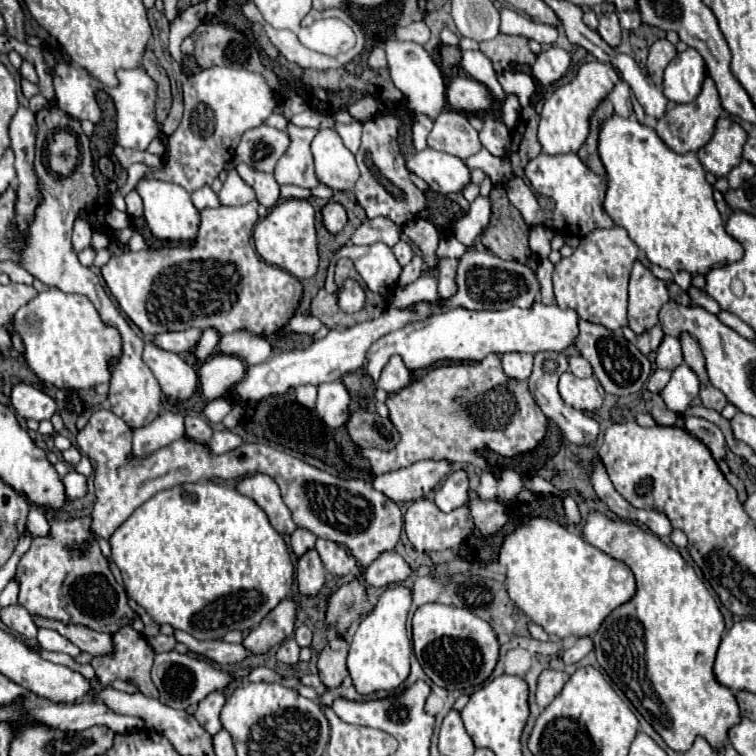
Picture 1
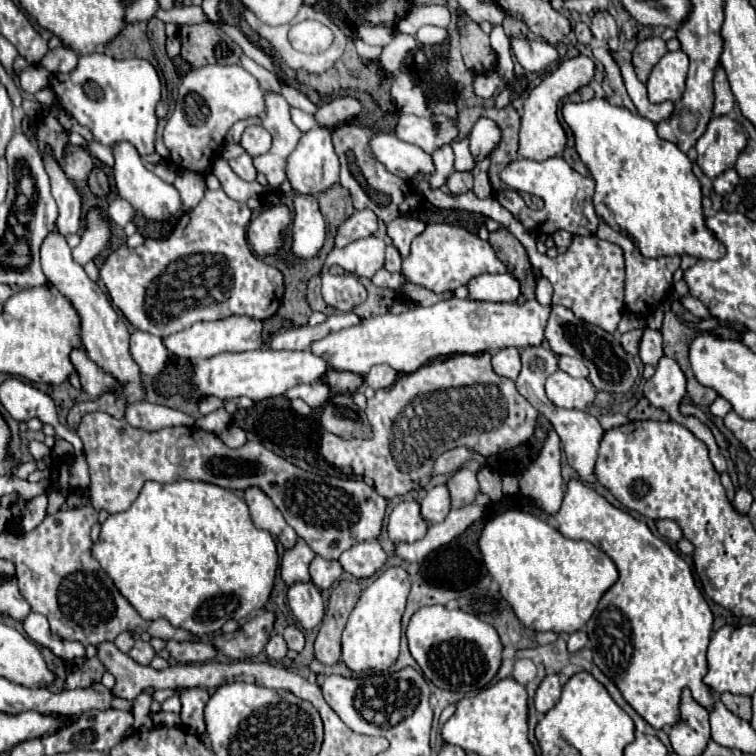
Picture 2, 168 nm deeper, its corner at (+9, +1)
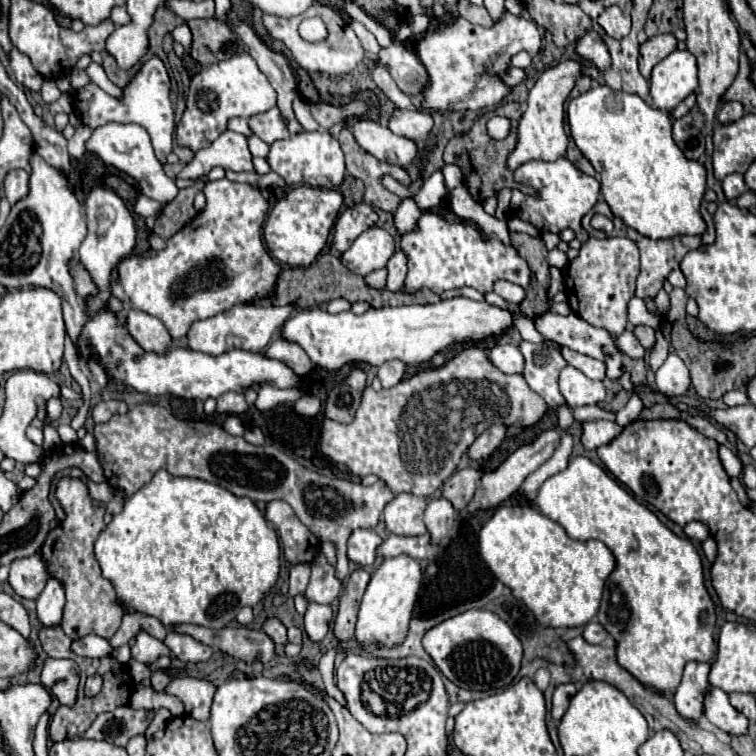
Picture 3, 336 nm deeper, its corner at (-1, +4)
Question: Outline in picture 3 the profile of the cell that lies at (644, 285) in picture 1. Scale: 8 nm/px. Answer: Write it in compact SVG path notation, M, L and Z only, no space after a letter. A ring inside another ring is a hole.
M598 202L598 204L592 208L592 212L586 214L584 220L582 220L582 226L588 230L588 234L590 234L590 236L596 236L596 238L602 238L602 232L596 230L596 228L592 228L592 224L590 224L590 220L592 220L594 214L604 214L606 218L610 218L610 220L614 222L612 236L626 236L626 238L630 238L630 240L638 246L638 250L640 250L640 274L638 274L638 280L636 280L636 296L642 298L642 300L654 298L654 296L662 290L662 286L664 286L668 274L672 272L672 268L678 266L689 251L697 249L702 243L702 236L688 235L679 236L670 240L650 240L650 238L638 234L636 230L624 226L622 220L616 218L616 216L610 212L610 208L606 206L606 202Z

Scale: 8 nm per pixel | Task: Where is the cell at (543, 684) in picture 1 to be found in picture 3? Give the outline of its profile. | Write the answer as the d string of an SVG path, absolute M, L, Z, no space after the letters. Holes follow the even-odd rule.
M572 682L556 686L554 696L552 696L552 712L550 712L556 722L558 722L558 720L564 716L564 712L568 710L568 704L570 704L570 700L572 700L574 694L576 694L576 686L574 686Z

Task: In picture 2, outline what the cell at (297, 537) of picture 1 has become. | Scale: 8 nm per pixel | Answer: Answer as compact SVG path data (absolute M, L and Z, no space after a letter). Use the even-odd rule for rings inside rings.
M298 539L296 547L286 551L282 557L282 567L280 575L284 583L290 587L294 583L304 583L310 579L308 575L308 565L314 559L314 551L304 543L304 539Z

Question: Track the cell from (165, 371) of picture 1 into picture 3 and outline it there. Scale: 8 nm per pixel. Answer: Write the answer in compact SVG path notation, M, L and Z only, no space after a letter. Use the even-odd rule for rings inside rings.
M128 310L128 320L126 320L128 332L130 336L146 350L146 352L154 352L154 354L164 354L172 342L166 326L140 310Z

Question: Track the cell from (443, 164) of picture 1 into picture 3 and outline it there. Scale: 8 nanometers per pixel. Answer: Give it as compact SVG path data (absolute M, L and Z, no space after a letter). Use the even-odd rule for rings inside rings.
M360 120L358 124L352 126L352 132L354 132L358 144L366 152L370 152L372 156L376 156L378 160L384 160L388 164L398 164L398 166L406 168L418 156L418 148L410 138L398 136L398 134L390 132L390 128L380 126L378 122Z

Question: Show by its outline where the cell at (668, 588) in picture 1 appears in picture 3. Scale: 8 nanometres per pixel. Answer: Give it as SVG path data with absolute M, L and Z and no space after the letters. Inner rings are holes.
M584 456L570 458L564 472L548 478L536 500L542 514L558 522L574 540L600 540L616 556L616 570L608 576L602 610L598 622L616 640L616 662L626 668L640 684L656 690L660 696L674 696L686 662L714 662L716 656L716 610L704 586L702 560L696 548L686 540L672 534L654 512L636 502L616 480L612 480L598 464Z

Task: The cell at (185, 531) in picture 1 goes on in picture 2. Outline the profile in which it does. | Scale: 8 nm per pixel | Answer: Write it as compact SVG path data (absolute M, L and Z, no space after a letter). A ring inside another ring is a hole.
M146 481L130 509L114 513L102 523L100 537L90 551L142 619L154 621L164 617L174 627L186 629L196 637L210 637L226 621L240 621L262 609L278 569L276 543L268 531L254 527L244 499L230 489L202 481L176 481L168 485Z

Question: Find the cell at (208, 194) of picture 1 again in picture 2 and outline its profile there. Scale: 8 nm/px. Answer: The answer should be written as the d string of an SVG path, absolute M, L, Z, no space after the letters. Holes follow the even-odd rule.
M178 171L174 187L178 189L178 193L182 197L182 209L190 211L204 197L206 183L204 183L204 177L196 175L194 171Z

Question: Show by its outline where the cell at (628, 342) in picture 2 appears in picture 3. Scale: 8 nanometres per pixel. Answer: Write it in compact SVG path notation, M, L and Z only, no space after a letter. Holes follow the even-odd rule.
M632 328L624 330L622 336L618 336L618 348L622 348L622 352L628 356L628 358L644 358L646 350L642 348L642 344L638 342L638 338L634 336Z

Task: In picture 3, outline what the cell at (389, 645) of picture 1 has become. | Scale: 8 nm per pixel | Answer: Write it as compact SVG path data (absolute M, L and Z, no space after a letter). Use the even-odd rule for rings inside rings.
M396 556L386 558L380 564L380 568L372 574L372 580L364 592L358 610L356 640L360 642L362 648L370 644L378 644L382 648L396 648L406 640L420 584L422 584L422 570L414 558Z

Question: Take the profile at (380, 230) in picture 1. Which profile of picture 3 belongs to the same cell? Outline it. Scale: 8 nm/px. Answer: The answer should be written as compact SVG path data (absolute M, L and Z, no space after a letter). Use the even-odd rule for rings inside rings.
M356 204L354 208L348 208L334 224L334 248L338 252L344 252L350 248L350 244L368 228L372 228L378 222L378 214L368 204Z

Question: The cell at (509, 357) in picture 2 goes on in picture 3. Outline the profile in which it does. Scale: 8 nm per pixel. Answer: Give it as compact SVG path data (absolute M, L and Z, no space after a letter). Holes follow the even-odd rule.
M498 344L488 352L492 364L504 374L522 374L524 372L524 356L514 344Z

